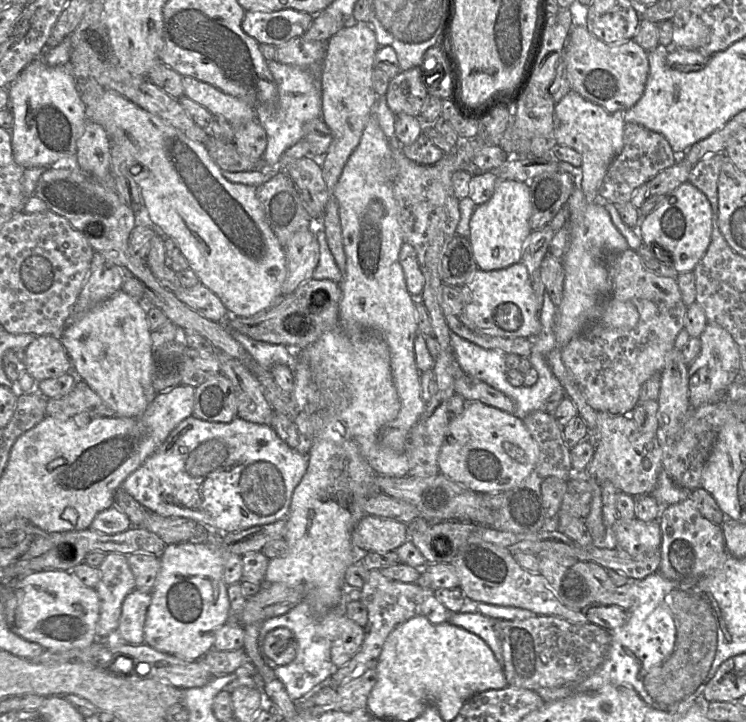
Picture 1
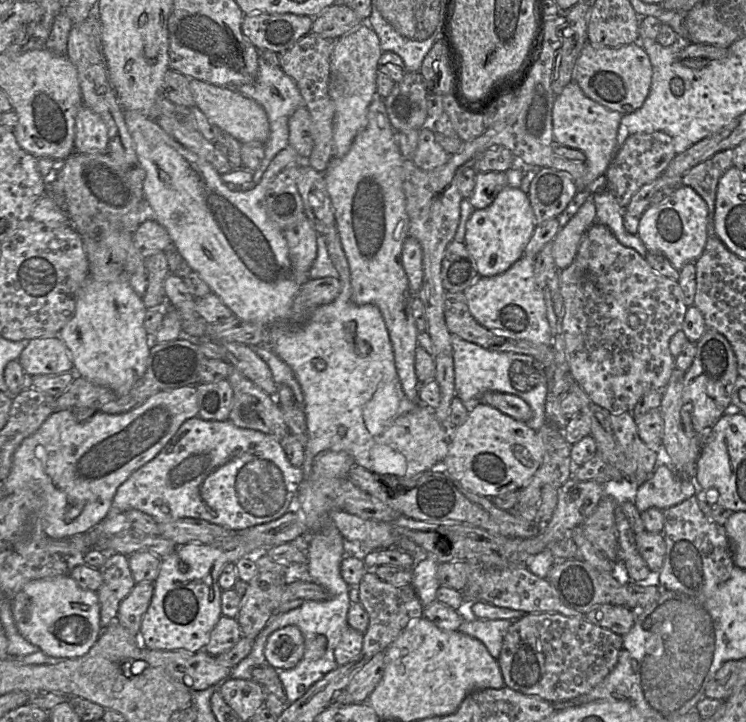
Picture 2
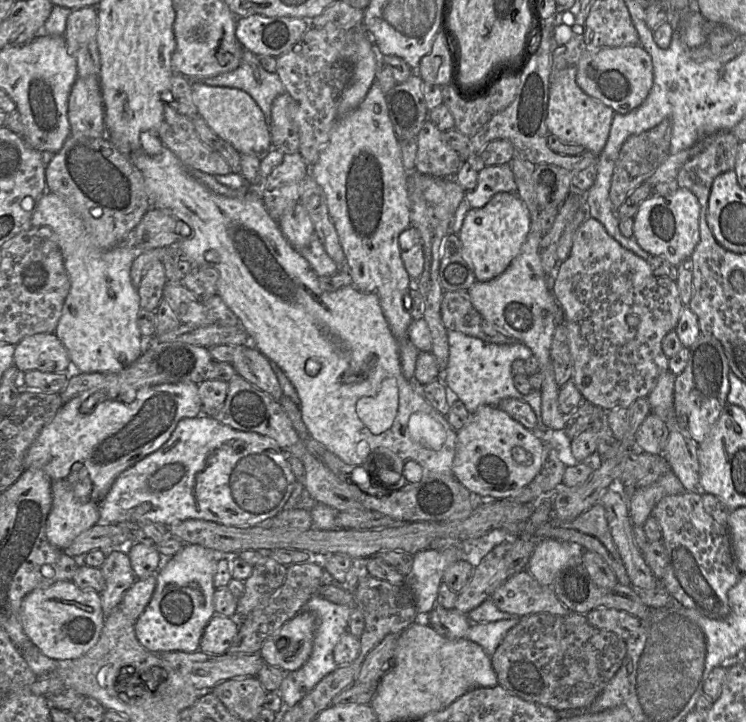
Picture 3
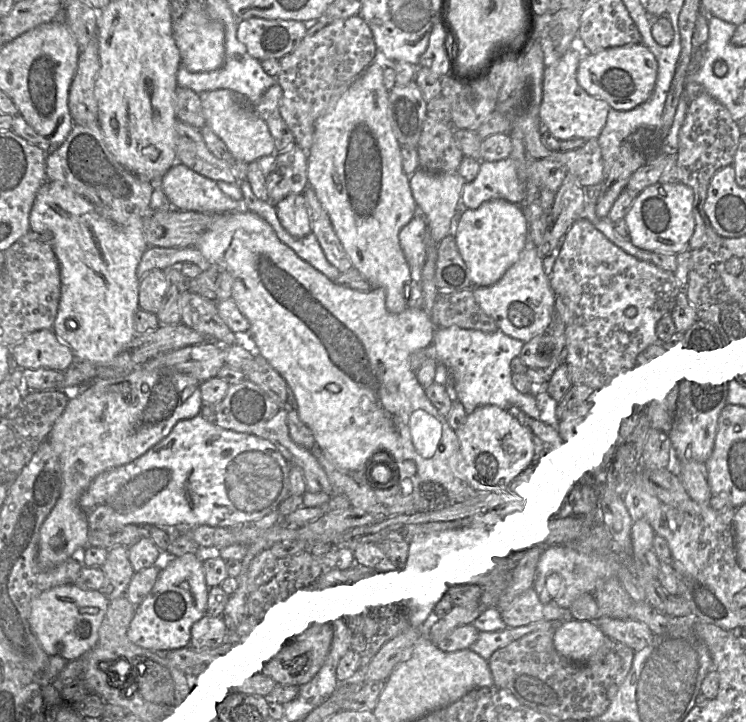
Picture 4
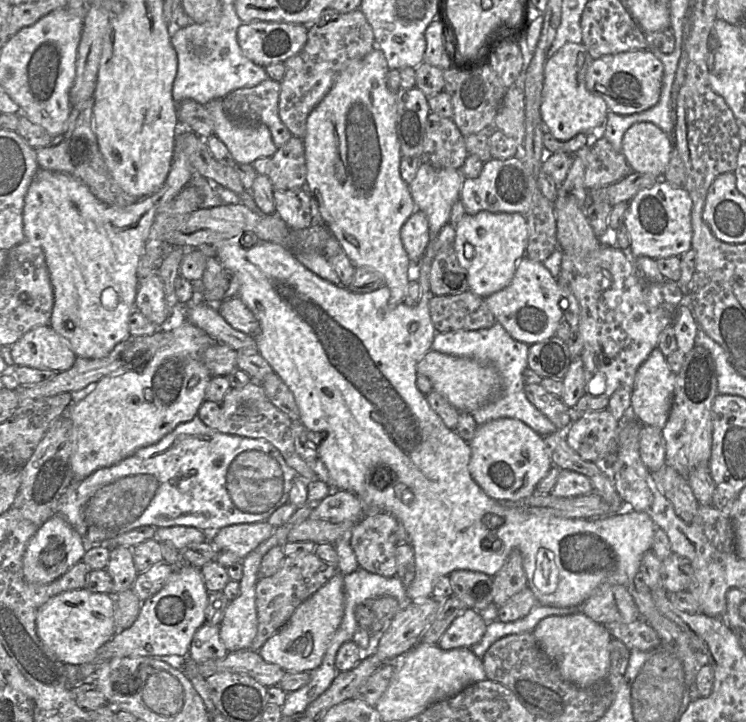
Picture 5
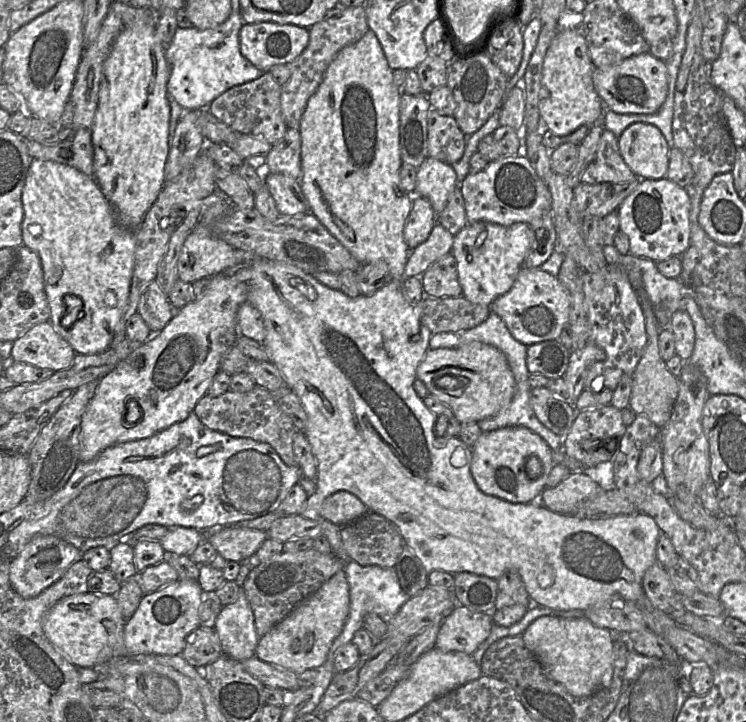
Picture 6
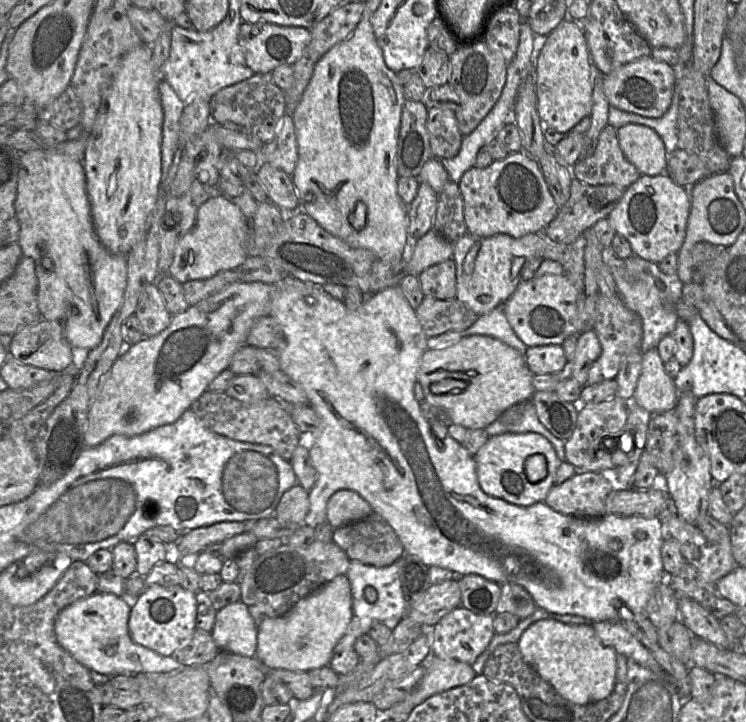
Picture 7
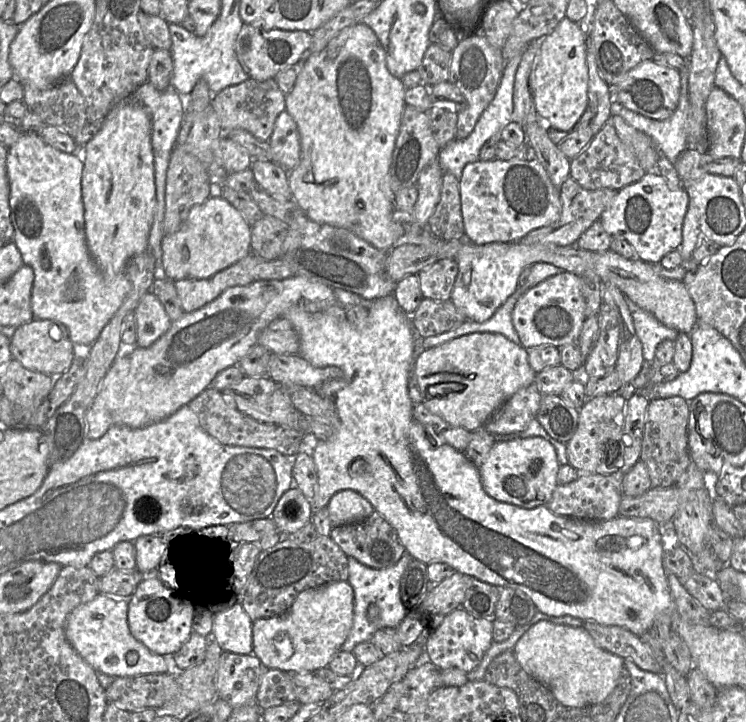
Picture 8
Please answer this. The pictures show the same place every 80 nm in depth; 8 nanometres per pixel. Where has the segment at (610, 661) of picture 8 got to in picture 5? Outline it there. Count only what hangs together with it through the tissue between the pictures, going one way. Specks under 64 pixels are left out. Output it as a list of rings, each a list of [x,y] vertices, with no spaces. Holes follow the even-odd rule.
[[[578,612],[565,616],[548,616],[535,626],[532,633],[539,647],[555,663],[567,681],[579,687],[588,687],[607,676],[612,636],[603,624]]]

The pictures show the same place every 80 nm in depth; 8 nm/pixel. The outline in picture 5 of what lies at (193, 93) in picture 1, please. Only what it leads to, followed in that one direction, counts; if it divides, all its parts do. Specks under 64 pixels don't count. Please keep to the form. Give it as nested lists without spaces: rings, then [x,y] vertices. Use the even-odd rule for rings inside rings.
[[[221,99],[212,100],[204,107],[213,121],[213,134],[225,144],[236,163],[252,165],[257,159],[271,158],[276,152],[266,125],[230,119]]]

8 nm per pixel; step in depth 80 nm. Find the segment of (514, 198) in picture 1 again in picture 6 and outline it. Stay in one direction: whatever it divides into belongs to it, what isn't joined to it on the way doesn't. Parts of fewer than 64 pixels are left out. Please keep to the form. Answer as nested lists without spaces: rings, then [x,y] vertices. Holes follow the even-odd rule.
[[[485,221],[468,223],[454,236],[451,251],[457,261],[462,296],[472,303],[490,306],[496,298],[507,293],[532,248],[534,235],[530,225],[525,222],[509,226]],[[469,252],[472,254],[471,261],[467,258]]]

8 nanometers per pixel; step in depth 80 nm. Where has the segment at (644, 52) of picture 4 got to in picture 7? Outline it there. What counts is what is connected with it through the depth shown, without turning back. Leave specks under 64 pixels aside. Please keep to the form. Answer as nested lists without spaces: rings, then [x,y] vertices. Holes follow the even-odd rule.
[[[652,56],[641,57],[603,76],[603,91],[610,106],[647,118],[660,118],[667,112],[674,84],[673,67],[654,60]]]

